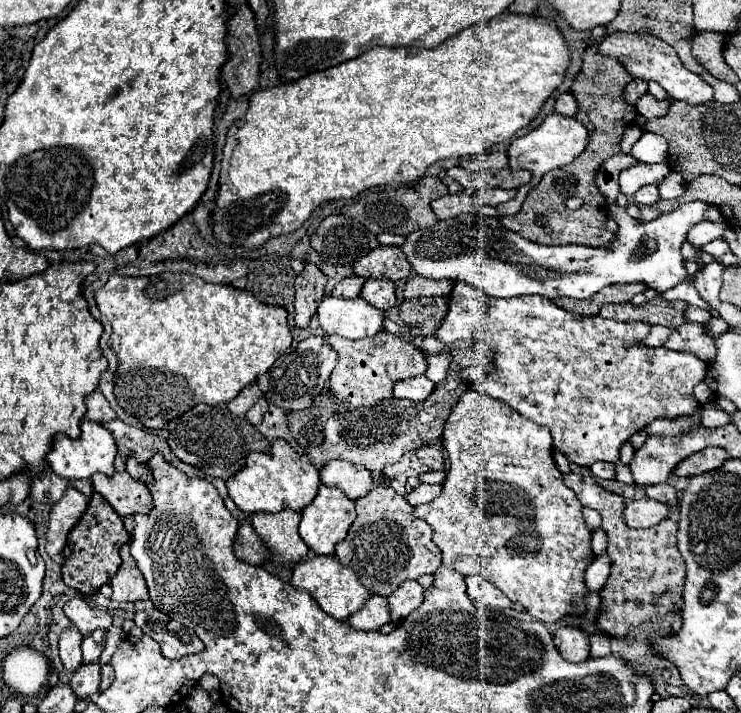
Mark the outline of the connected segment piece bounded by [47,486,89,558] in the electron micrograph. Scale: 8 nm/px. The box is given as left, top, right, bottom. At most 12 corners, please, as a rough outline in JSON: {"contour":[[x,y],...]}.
{"contour":[[69,486],[51,508],[47,554],[61,554],[89,500]]}

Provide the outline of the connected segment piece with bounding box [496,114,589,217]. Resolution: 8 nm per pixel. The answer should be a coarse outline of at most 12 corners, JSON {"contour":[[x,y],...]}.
{"contour":[[545,116],[507,150],[511,170],[529,170],[529,184],[496,207],[521,209],[539,178],[585,150],[587,128],[575,118]]}

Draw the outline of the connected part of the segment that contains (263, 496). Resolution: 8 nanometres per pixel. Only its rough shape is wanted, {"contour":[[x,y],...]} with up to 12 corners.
{"contour":[[285,440],[227,480],[241,512],[313,502],[319,470]]}

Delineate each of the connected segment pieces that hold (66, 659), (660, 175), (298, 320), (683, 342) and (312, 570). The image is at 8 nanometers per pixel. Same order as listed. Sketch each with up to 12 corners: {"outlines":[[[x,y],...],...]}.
{"outlines":[[[77,628],[59,638],[63,666],[77,670],[83,666],[81,640]],[[643,164],[621,172],[621,192],[631,196],[659,184],[667,164]],[[307,264],[295,280],[295,328],[305,330],[327,278]],[[685,322],[665,346],[689,350],[707,364],[717,354],[705,324]],[[335,556],[299,562],[291,586],[347,620],[369,598]]]}

